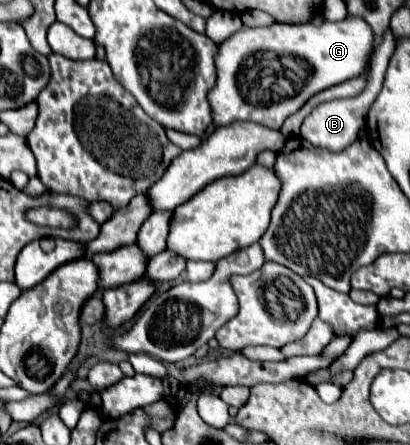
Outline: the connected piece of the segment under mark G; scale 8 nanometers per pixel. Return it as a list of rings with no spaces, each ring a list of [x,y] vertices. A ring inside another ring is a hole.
[[[344,18],[340,22],[322,22],[322,24],[272,24],[266,28],[248,28],[244,26],[232,38],[226,38],[224,44],[220,44],[220,50],[216,54],[216,68],[218,78],[216,86],[208,92],[208,104],[212,106],[212,120],[216,126],[228,126],[232,122],[256,122],[260,126],[268,126],[272,130],[280,130],[284,120],[300,110],[304,102],[314,96],[316,92],[322,92],[338,82],[350,80],[364,72],[368,66],[368,58],[372,54],[372,30],[362,18]],[[256,52],[274,52],[278,58],[284,58],[284,68],[278,74],[278,82],[270,84],[268,88],[262,88],[260,78],[248,88],[248,92],[242,92],[240,84],[240,70],[252,58]]]

